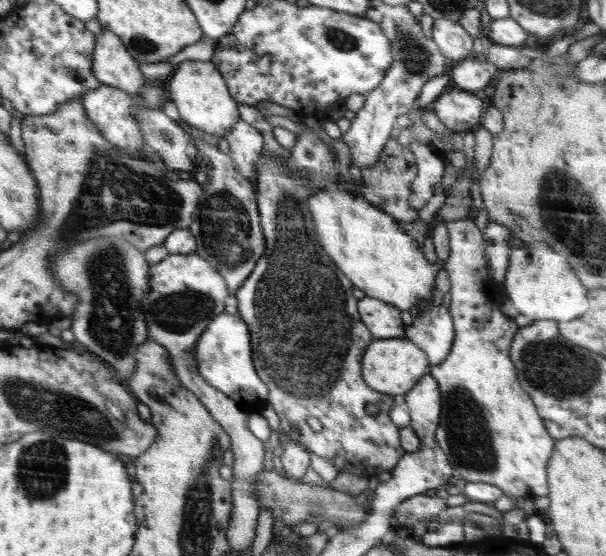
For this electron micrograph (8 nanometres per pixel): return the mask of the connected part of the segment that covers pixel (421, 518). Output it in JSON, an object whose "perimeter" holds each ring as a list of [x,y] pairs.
{"perimeter":[[[418,494],[404,500],[397,509],[393,511],[393,525],[414,525],[415,523],[428,523],[436,518],[440,511],[448,507],[446,500],[439,496],[428,496]]]}

